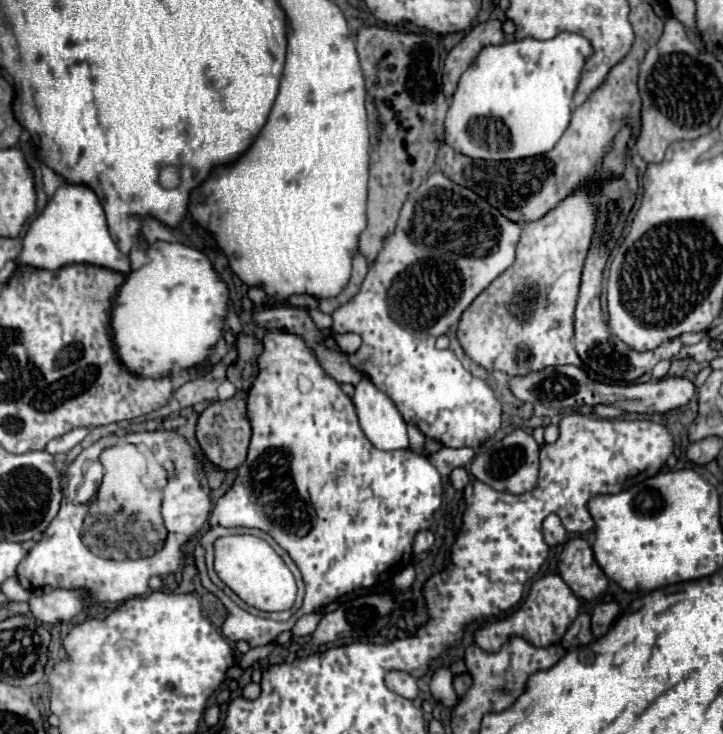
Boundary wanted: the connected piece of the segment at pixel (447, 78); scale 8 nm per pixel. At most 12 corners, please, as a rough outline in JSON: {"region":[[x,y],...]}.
{"region":[[500,20],[474,26],[444,60],[444,96],[488,44],[502,44]]}

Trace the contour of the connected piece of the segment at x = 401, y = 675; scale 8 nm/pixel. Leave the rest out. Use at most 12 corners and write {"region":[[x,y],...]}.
{"region":[[390,670],[384,678],[388,690],[414,700],[416,678]]}

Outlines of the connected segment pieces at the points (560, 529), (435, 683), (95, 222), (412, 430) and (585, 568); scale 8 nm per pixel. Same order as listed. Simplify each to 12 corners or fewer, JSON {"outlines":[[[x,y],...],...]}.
{"outlines":[[[556,514],[544,520],[550,546],[566,542],[566,530]],[[436,668],[430,692],[444,706],[458,702],[450,668]],[[62,184],[16,262],[98,264],[124,276],[98,196]],[[408,426],[410,450],[430,456],[424,446],[426,438],[416,426]],[[582,538],[564,544],[558,572],[582,600],[608,578]]]}

